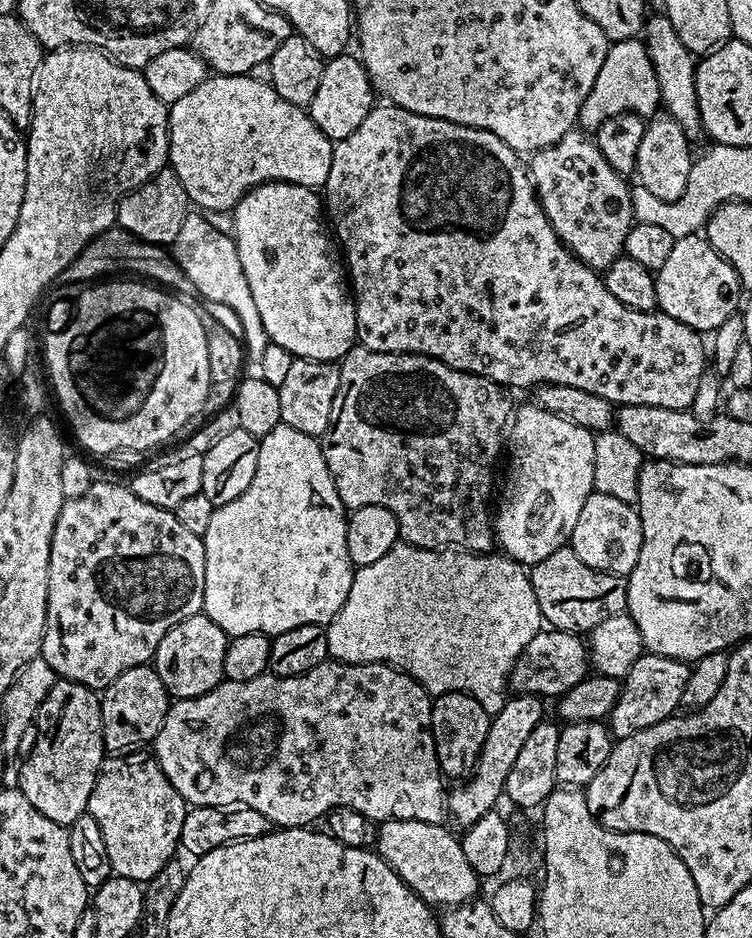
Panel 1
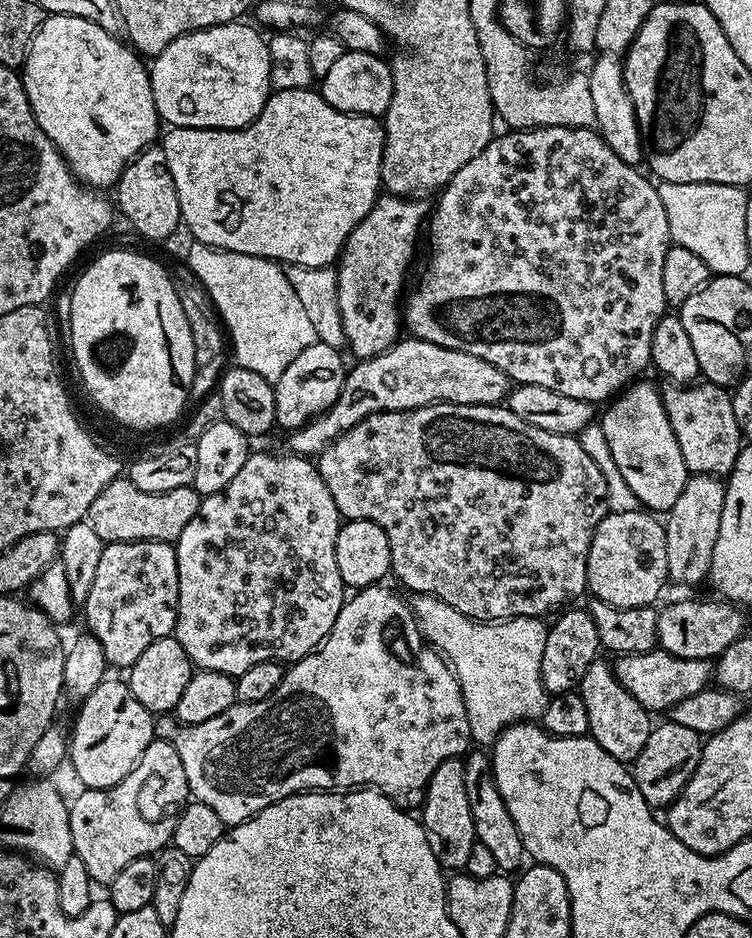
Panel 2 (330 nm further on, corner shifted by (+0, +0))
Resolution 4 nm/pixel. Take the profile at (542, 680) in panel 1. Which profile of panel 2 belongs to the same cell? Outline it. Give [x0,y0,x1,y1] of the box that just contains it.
[615,650,714,714]

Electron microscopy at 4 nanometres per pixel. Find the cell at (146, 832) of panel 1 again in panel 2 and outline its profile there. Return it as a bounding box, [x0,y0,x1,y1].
[68,738,190,886]

